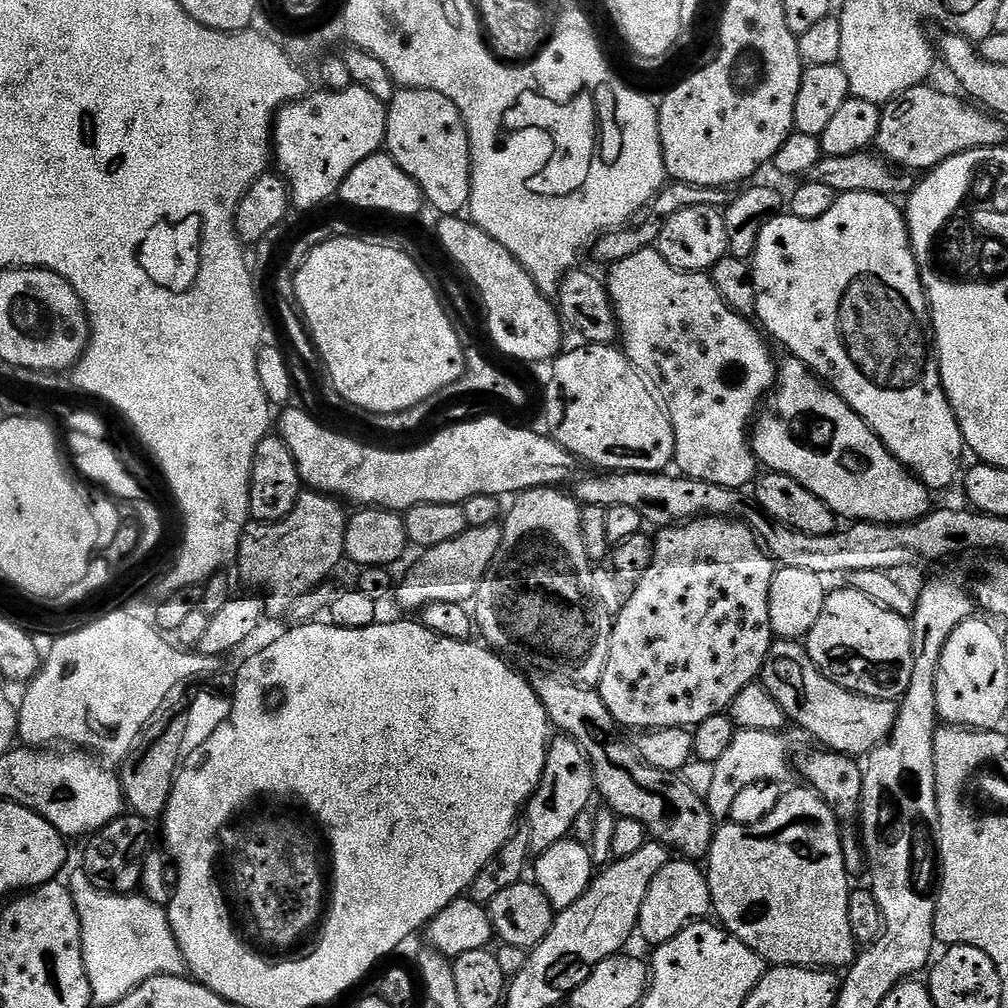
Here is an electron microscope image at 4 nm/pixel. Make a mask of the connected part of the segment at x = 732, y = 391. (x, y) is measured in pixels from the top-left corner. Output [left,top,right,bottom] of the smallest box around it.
[607,247,778,490]

